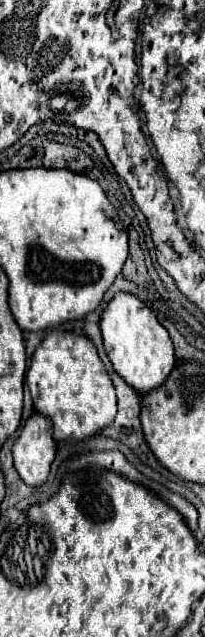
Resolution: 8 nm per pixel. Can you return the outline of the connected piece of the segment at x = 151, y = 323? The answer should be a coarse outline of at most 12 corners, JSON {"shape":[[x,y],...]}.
{"shape":[[119,292],[101,316],[105,352],[139,394],[175,366],[151,308]]}

